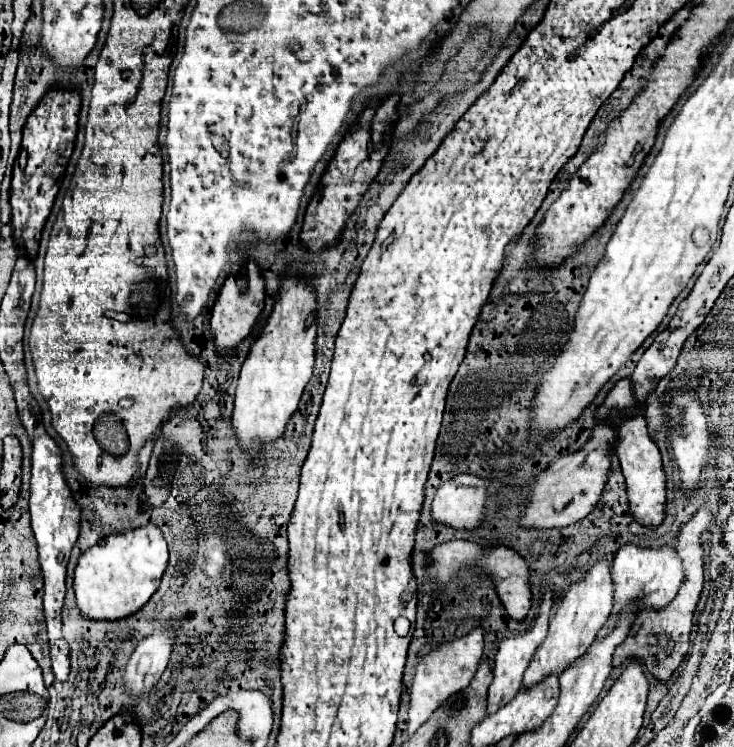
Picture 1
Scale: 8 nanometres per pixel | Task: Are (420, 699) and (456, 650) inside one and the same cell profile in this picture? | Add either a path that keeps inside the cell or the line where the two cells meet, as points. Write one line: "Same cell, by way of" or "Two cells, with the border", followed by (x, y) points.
Same cell, by way of (440, 678)

